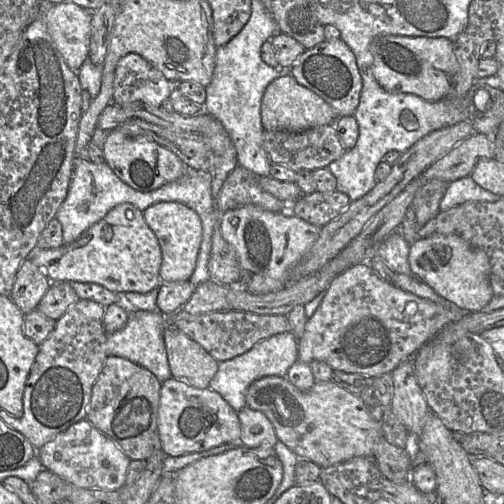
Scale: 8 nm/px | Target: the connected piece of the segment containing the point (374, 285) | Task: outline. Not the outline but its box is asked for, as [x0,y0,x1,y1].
[297,262,460,377]

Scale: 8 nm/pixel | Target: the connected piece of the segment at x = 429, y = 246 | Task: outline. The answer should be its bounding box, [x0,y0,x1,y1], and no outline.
[408,233,494,312]

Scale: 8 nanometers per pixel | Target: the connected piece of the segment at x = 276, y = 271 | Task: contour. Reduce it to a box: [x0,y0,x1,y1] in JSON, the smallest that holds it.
[221,205,321,294]

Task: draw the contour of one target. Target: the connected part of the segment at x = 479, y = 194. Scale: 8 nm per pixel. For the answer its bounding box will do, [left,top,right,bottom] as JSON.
[440,175,499,211]

